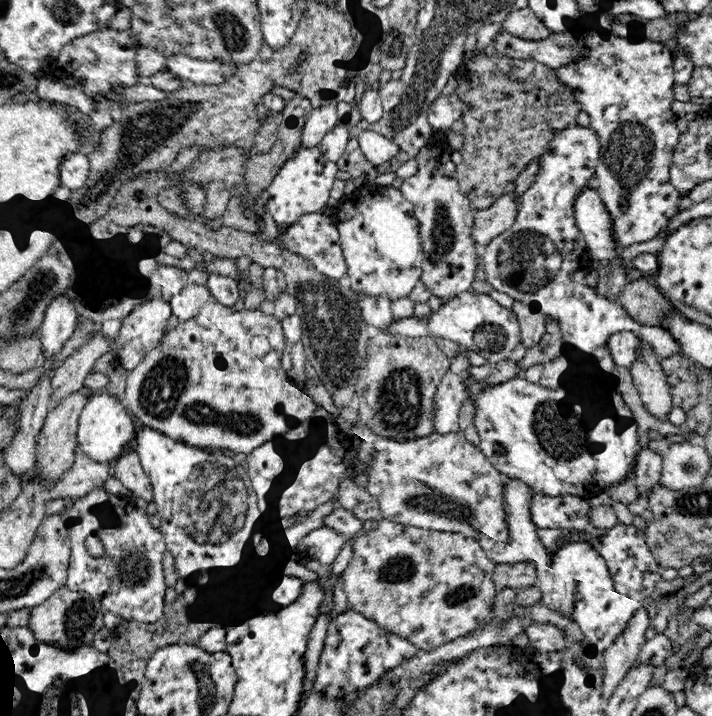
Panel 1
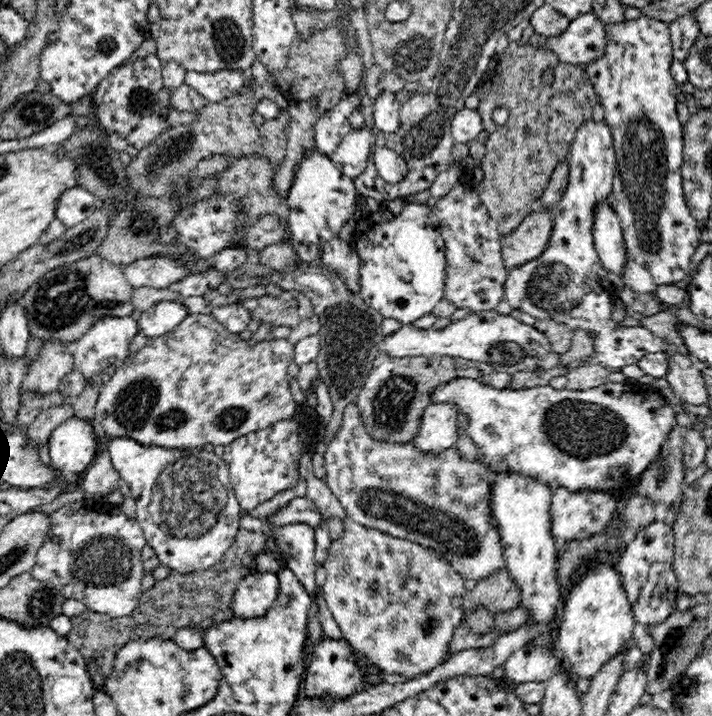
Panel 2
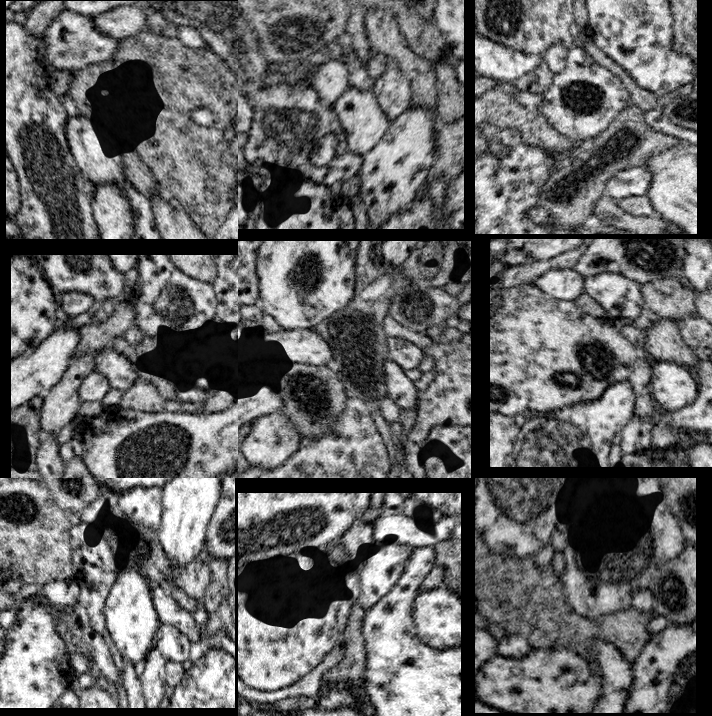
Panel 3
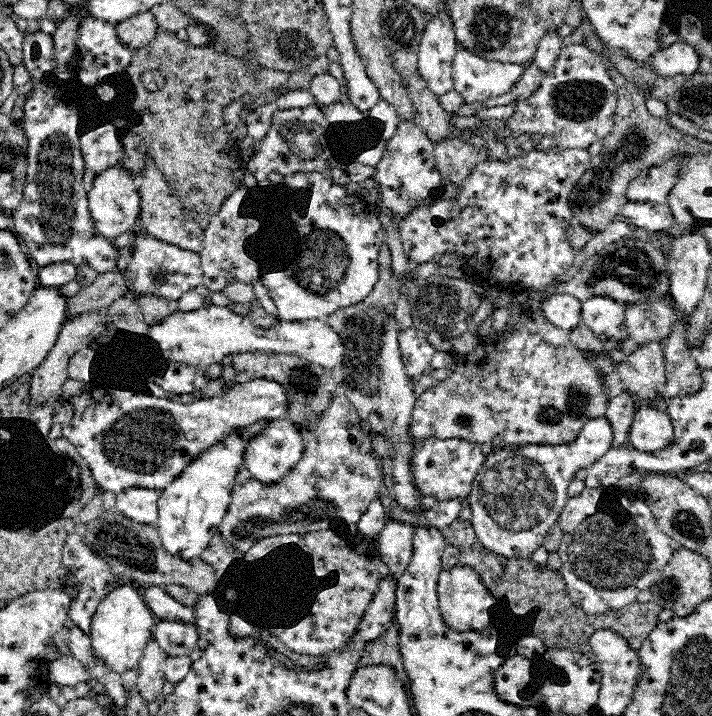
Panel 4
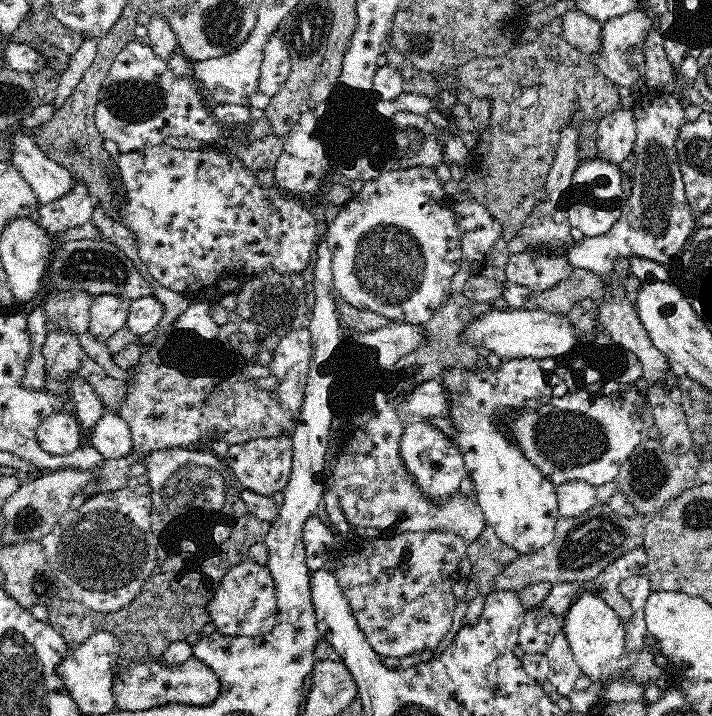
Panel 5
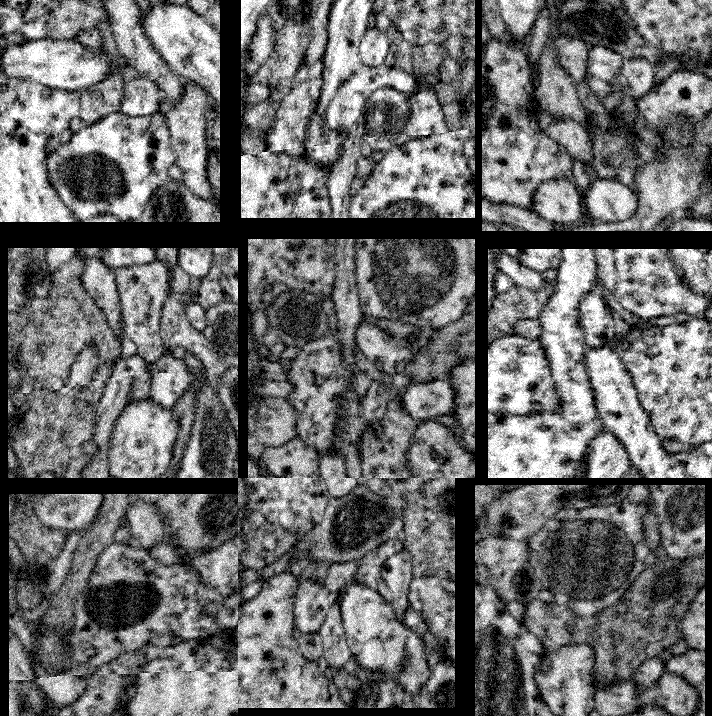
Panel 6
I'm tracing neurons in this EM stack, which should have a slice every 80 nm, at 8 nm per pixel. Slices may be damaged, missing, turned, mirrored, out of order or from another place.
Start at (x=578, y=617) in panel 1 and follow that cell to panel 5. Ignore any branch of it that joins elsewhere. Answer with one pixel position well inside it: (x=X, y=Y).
(x=597, y=637)

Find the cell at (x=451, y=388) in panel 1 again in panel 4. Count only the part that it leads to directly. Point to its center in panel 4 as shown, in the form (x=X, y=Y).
(x=272, y=454)

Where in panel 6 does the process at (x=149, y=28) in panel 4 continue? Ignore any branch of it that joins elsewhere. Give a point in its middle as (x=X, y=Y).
(x=101, y=284)

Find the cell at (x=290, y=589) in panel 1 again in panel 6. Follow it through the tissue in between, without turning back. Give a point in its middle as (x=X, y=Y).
(x=509, y=380)

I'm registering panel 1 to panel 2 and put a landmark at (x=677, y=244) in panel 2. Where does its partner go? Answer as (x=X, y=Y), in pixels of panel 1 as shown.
(x=654, y=210)

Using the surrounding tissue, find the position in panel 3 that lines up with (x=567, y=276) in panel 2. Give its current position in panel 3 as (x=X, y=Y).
(x=162, y=290)

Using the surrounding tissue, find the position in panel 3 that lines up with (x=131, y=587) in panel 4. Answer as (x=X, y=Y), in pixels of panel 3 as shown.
(x=136, y=583)

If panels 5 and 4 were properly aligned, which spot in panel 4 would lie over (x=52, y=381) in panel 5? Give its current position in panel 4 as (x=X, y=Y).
(x=659, y=381)

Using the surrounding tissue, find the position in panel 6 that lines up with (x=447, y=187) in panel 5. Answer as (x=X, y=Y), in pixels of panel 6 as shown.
(x=466, y=164)

